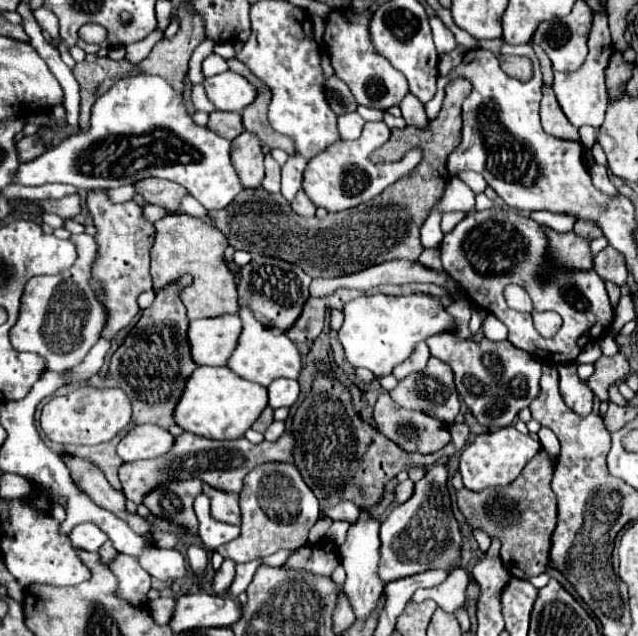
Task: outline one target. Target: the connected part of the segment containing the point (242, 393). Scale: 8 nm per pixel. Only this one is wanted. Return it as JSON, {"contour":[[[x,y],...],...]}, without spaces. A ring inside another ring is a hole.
{"contour":[[[199,366],[185,384],[183,396],[179,398],[173,418],[185,432],[197,434],[209,440],[235,440],[251,428],[267,406],[267,390],[255,382],[247,382],[235,376],[229,368],[207,368]]]}

